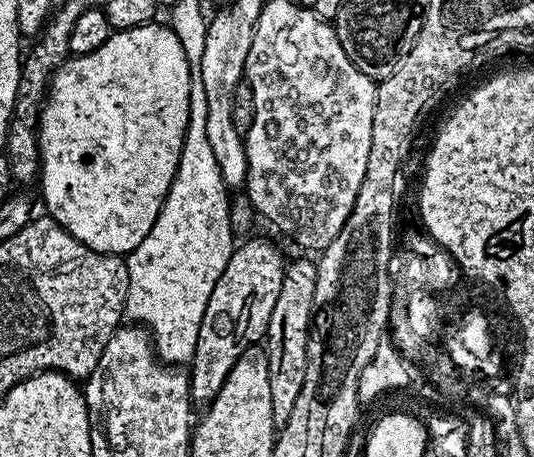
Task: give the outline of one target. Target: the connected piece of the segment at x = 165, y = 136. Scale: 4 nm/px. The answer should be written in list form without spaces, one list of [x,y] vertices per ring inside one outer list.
[[[159,22],[150,24],[142,24],[136,28],[130,28],[124,32],[112,31],[111,37],[105,42],[105,46],[101,46],[97,50],[93,50],[93,54],[85,54],[84,56],[71,56],[67,63],[60,66],[59,71],[51,77],[49,81],[49,91],[47,99],[43,106],[43,113],[39,115],[39,158],[41,161],[41,180],[43,176],[43,200],[47,203],[45,208],[46,215],[52,220],[58,222],[63,229],[69,234],[73,234],[73,238],[77,238],[83,244],[87,244],[95,252],[109,252],[112,254],[126,254],[134,250],[135,247],[145,238],[145,234],[149,234],[149,230],[153,226],[153,222],[157,218],[157,214],[161,210],[161,206],[165,202],[167,192],[171,188],[171,183],[175,181],[175,171],[179,165],[179,155],[183,149],[183,139],[187,133],[187,119],[189,118],[189,90],[191,89],[191,67],[187,64],[185,58],[185,50],[181,50],[181,42],[177,38],[177,34],[170,26],[159,25]]]

